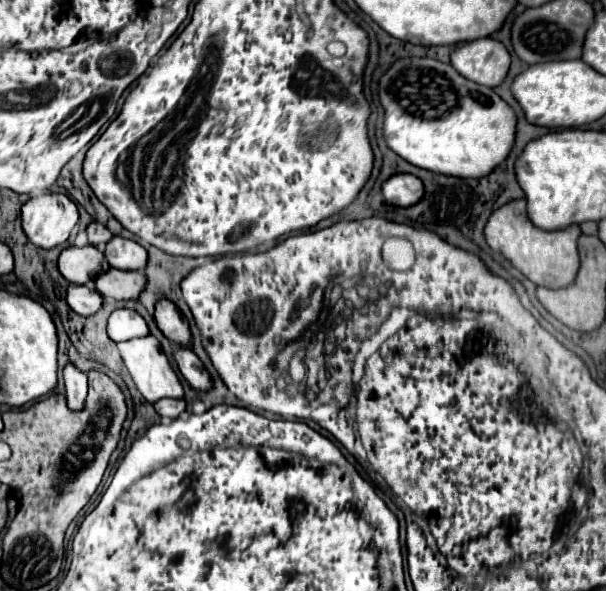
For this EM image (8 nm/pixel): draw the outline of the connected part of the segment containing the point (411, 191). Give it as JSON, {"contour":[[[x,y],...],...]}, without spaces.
{"contour":[[[392,175],[380,187],[382,197],[388,205],[394,207],[410,207],[420,201],[422,197],[422,183],[414,175]]]}

